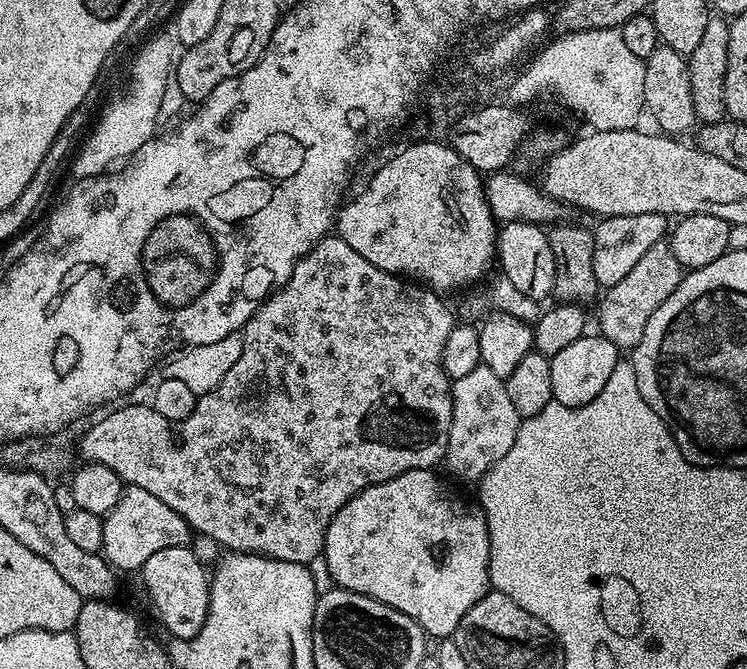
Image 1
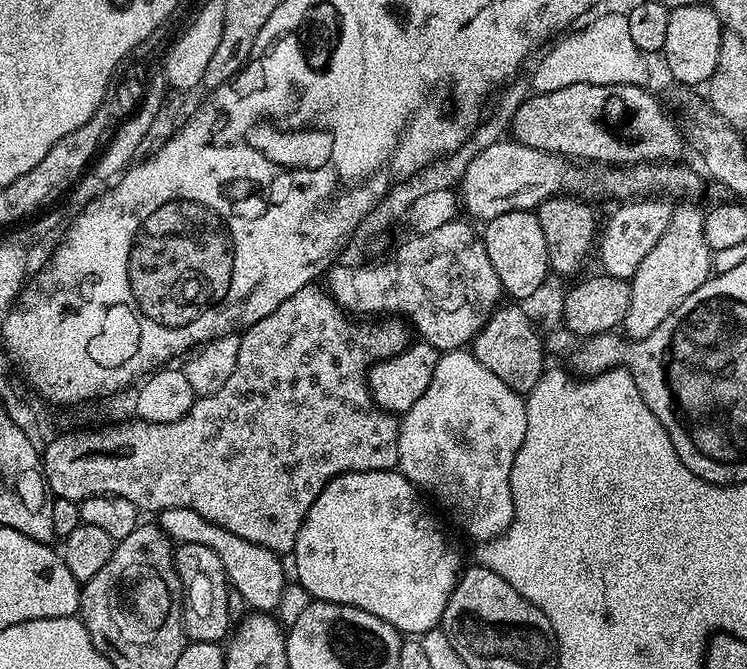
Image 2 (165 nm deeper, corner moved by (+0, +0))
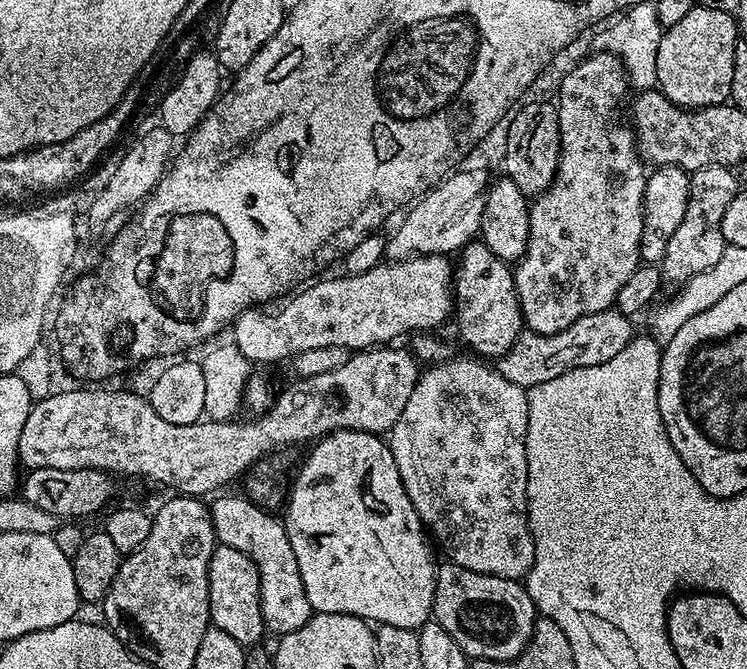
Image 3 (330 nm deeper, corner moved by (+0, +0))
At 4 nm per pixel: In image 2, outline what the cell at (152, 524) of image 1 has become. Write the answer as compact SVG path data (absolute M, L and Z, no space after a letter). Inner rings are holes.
M168 508L165 512L159 513L158 523L164 533L177 545L197 544L198 546L210 546L228 575L228 583L233 589L240 591L240 596L249 604L249 609L260 614L272 614L277 611L279 600L282 598L286 585L284 578L284 564L279 555L266 546L258 546L254 542L246 542L246 538L238 538L238 534L230 534L222 526L202 518L189 508Z

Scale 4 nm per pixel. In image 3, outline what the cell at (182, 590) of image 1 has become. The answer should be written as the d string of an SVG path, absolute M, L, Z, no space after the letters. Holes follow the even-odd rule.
M217 543L208 567L208 589L210 590L211 627L226 630L226 634L230 634L230 638L236 639L239 644L245 646L259 645L263 641L260 639L266 636L266 629L262 618L262 606L260 605L260 579L254 562L250 562L250 558L246 558L246 554L242 554L242 550L234 550L234 546Z

